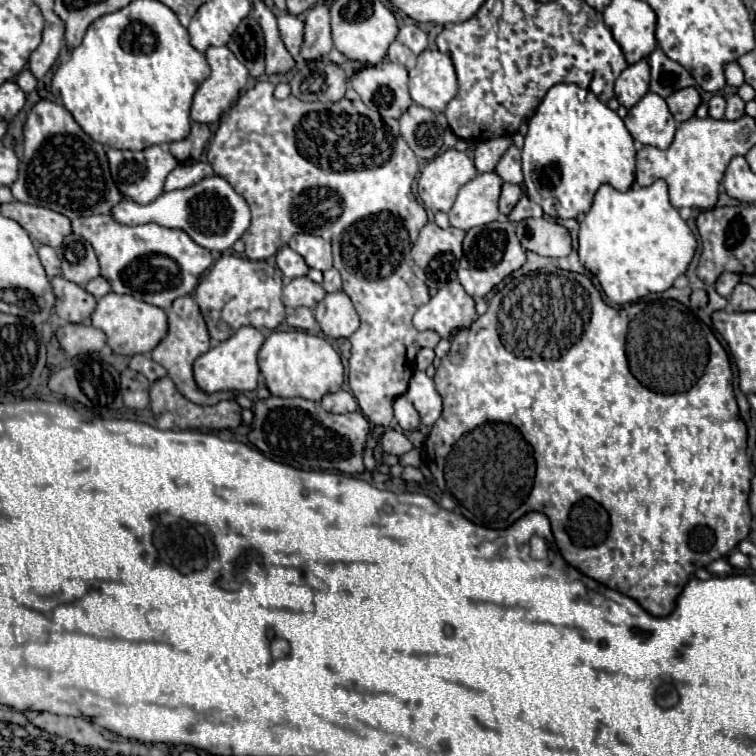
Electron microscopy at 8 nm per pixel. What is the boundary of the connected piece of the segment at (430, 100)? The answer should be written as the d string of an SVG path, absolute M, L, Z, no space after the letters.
M424 50L418 56L416 64L418 78L422 80L422 88L410 88L410 96L416 104L432 110L434 114L444 112L446 104L456 96L458 82L454 64L448 54L438 50Z

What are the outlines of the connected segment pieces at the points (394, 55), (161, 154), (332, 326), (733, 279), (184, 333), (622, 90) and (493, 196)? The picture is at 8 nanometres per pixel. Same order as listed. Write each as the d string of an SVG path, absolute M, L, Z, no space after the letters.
M394 42L392 46L388 46L388 52L386 52L386 58L390 62L396 62L396 64L402 64L406 68L412 68L416 64L416 54L412 50L408 50L402 42Z
M150 146L140 152L130 150L108 150L108 164L112 170L112 178L116 178L116 186L120 186L120 192L126 198L132 198L136 204L148 204L154 198L162 194L164 180L172 172L172 168L178 166L178 160L160 146Z
M344 292L326 294L324 300L318 302L314 310L316 322L320 324L320 330L330 338L348 338L356 332L360 320L352 306L352 300Z
M724 272L718 280L716 280L716 284L714 284L714 288L716 288L716 292L720 294L720 296L724 296L724 298L728 298L730 294L732 294L732 290L734 290L734 286L740 282L740 276L738 274L732 274L732 272Z
M192 294L178 298L172 308L168 310L168 334L166 338L152 350L152 358L162 364L168 372L168 376L172 378L172 382L176 382L176 388L180 390L180 394L184 394L190 402L194 404L216 404L218 398L210 398L208 394L204 394L198 386L196 380L192 376L192 364L194 360L210 350L210 336L208 336L208 328L204 322L204 316L194 300Z
M640 60L636 64L630 64L616 80L616 98L624 108L632 108L644 94L648 94L650 84L650 70L648 62Z
M496 172L478 174L466 186L462 186L454 206L450 208L450 224L460 230L470 230L498 220L498 196L502 178Z

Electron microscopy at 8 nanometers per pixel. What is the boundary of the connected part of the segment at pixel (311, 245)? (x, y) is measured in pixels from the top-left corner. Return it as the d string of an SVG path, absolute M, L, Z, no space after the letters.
M296 234L288 246L296 250L310 268L316 268L322 272L332 268L330 242L326 242L324 238L314 236L314 234Z

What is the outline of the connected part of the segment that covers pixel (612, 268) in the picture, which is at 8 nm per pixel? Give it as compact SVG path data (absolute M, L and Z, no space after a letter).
M656 180L652 186L641 187L636 182L628 192L618 192L610 184L598 188L592 208L586 212L580 222L578 232L578 254L584 266L598 278L604 294L614 304L636 302L646 294L668 290L674 280L686 272L688 264L696 252L696 238L688 224L680 218L678 208L674 208L668 200L668 186L664 180Z

